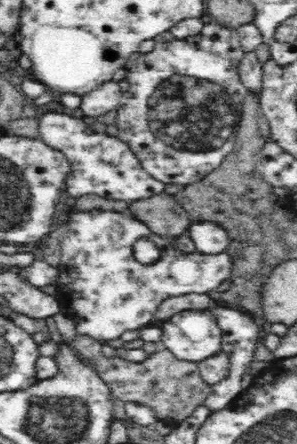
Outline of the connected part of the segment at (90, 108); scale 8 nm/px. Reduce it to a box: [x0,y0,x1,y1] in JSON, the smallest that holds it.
[81,82,124,120]

